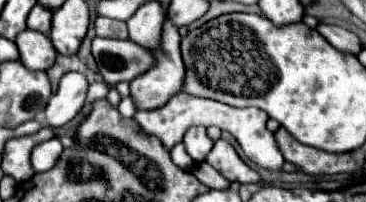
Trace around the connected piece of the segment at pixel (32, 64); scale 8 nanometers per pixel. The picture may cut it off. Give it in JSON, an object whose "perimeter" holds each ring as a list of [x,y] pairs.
{"perimeter":[[[22,31],[16,37],[16,45],[20,51],[20,63],[30,71],[46,71],[56,59],[50,39],[38,31]]]}

